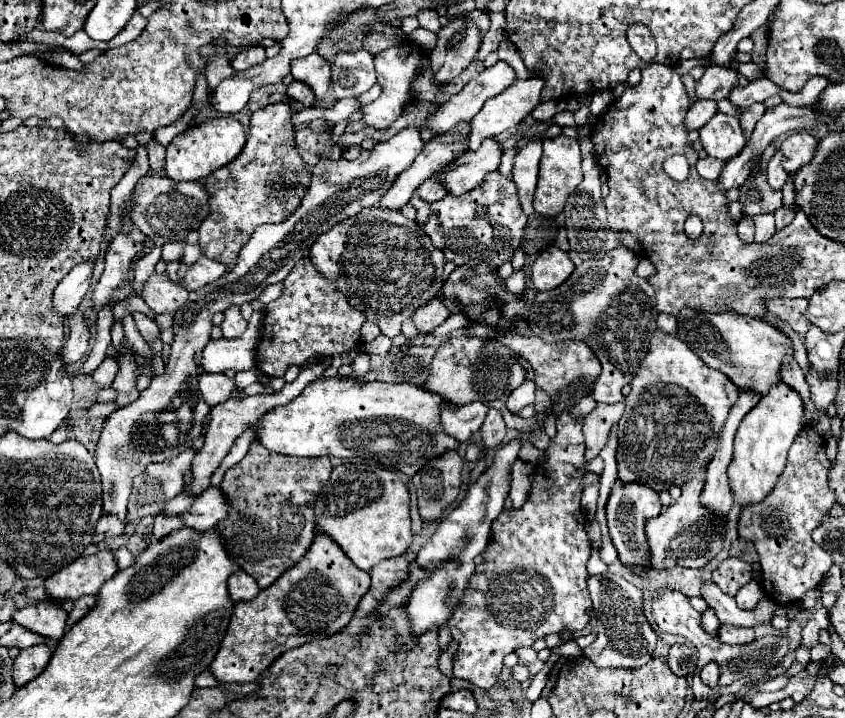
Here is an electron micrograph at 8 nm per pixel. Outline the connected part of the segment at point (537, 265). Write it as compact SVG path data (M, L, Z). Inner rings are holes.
M552 245L536 257L532 265L532 283L538 291L550 291L562 285L572 271L574 263L568 253Z

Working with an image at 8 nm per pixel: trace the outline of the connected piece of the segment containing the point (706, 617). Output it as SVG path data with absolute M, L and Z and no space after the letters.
M706 607L706 611L702 613L702 627L712 635L712 637L718 637L718 629L720 629L720 621L714 613L712 607Z

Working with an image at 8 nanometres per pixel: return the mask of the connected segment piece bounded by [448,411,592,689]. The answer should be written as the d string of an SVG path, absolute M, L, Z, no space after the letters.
M568 411L560 413L556 421L558 433L546 449L546 461L540 463L534 471L532 491L528 501L520 509L502 511L492 525L492 539L482 553L484 563L474 571L464 599L448 623L452 637L458 641L458 651L454 659L454 677L466 679L476 687L490 689L498 683L498 675L502 671L504 655L512 653L518 647L530 647L538 637L548 633L558 633L568 627L572 631L580 631L588 623L588 609L592 601L586 591L586 561L590 557L592 545L586 535L586 517L580 507L582 493L582 475L578 469L584 467L584 435L582 421L574 421Z

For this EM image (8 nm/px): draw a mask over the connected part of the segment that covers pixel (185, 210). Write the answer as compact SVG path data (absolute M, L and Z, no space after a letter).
M146 175L134 187L134 205L132 205L132 223L152 241L154 245L164 245L168 241L186 239L188 231L198 229L202 219L208 215L208 195L200 183L192 181L176 181L160 175Z

